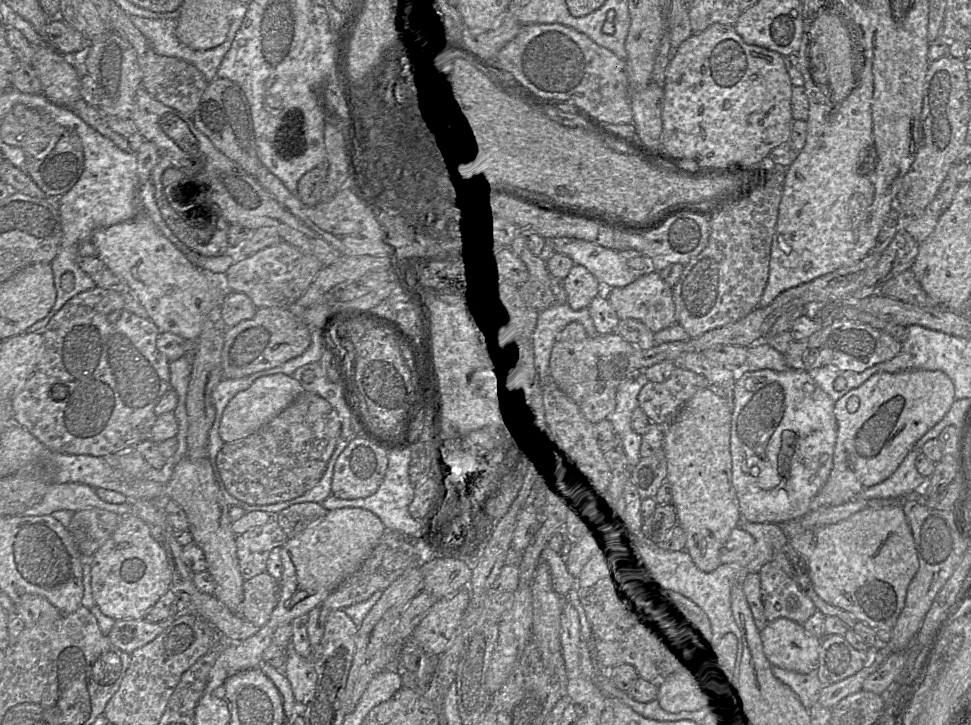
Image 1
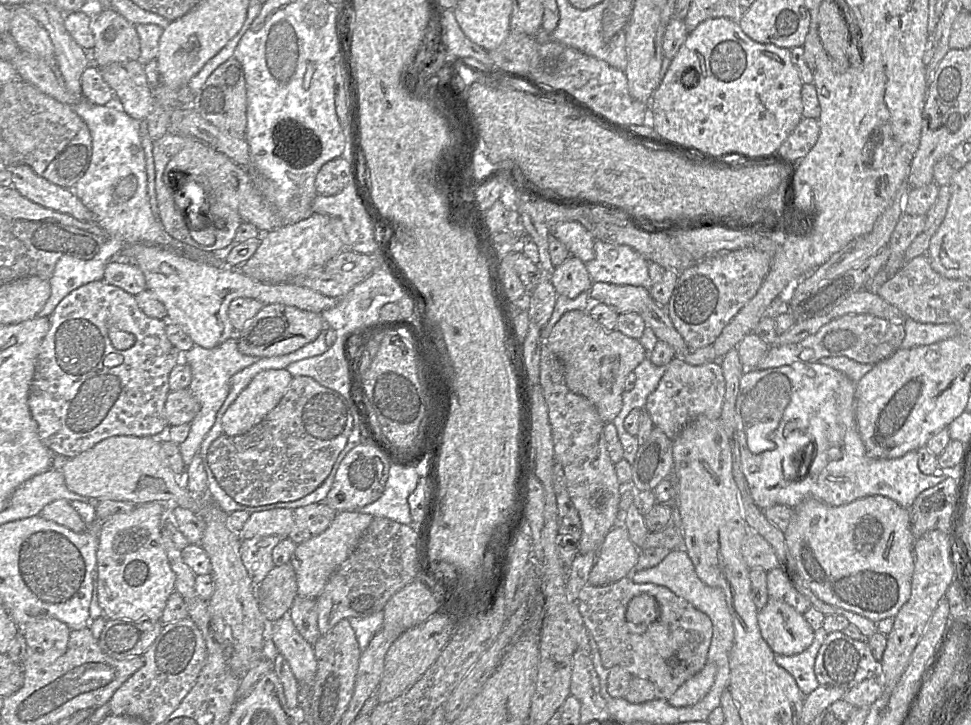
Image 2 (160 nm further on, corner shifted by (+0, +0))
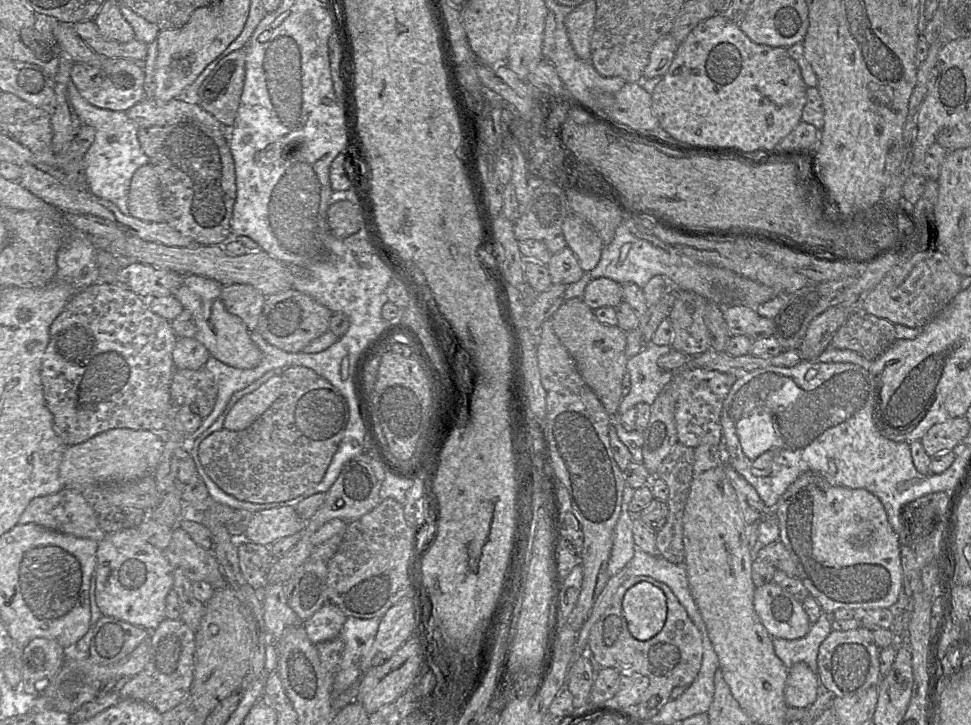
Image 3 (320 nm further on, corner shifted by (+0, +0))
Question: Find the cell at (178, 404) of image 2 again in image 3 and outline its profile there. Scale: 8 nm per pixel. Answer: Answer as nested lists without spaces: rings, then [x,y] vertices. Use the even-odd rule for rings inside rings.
[[[205,367],[175,370],[171,384],[173,405],[188,406],[204,419],[213,411],[217,394],[217,384]]]

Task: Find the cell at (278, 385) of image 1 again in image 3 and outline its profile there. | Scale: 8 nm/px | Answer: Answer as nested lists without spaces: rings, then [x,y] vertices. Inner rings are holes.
[[[276,374],[255,391],[243,396],[227,415],[224,428],[241,431],[251,426],[278,398],[281,374]]]

